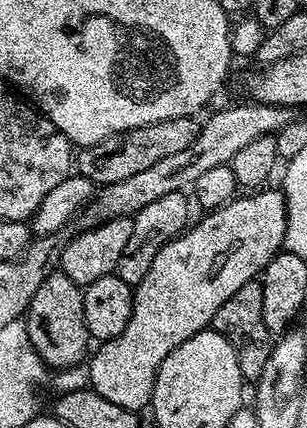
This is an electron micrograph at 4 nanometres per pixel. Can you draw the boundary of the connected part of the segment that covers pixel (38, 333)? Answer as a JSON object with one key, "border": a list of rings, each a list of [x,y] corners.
{"border":[[[56,272],[41,280],[41,288],[37,288],[29,304],[25,321],[29,340],[37,356],[41,356],[43,365],[52,371],[80,365],[88,357],[89,335],[85,324],[83,290],[73,280],[69,280],[69,276]]]}

